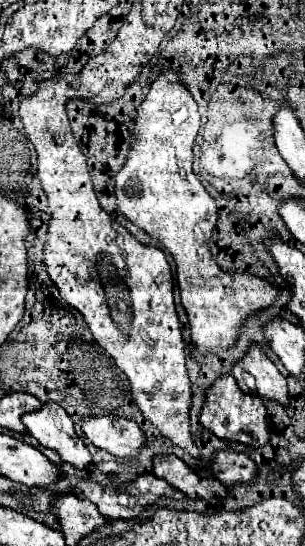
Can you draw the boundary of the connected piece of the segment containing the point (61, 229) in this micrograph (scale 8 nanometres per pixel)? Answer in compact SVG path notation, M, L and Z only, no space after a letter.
M86 74L70 76L70 84L66 78L62 78L60 82L40 82L40 90L32 98L22 100L18 110L26 134L38 152L38 178L52 208L48 240L44 246L46 268L66 304L70 304L82 314L84 322L92 332L94 342L106 354L110 354L116 366L126 374L130 382L128 388L132 402L138 406L144 418L150 420L162 432L162 436L172 440L176 446L184 448L194 458L200 458L200 450L190 430L192 384L186 370L184 340L174 306L174 284L170 264L162 250L142 246L126 228L122 228L110 214L106 214L100 208L96 192L92 188L92 180L88 178L86 156L80 152L80 146L72 136L66 114L66 102L78 96L76 80L86 80Z

